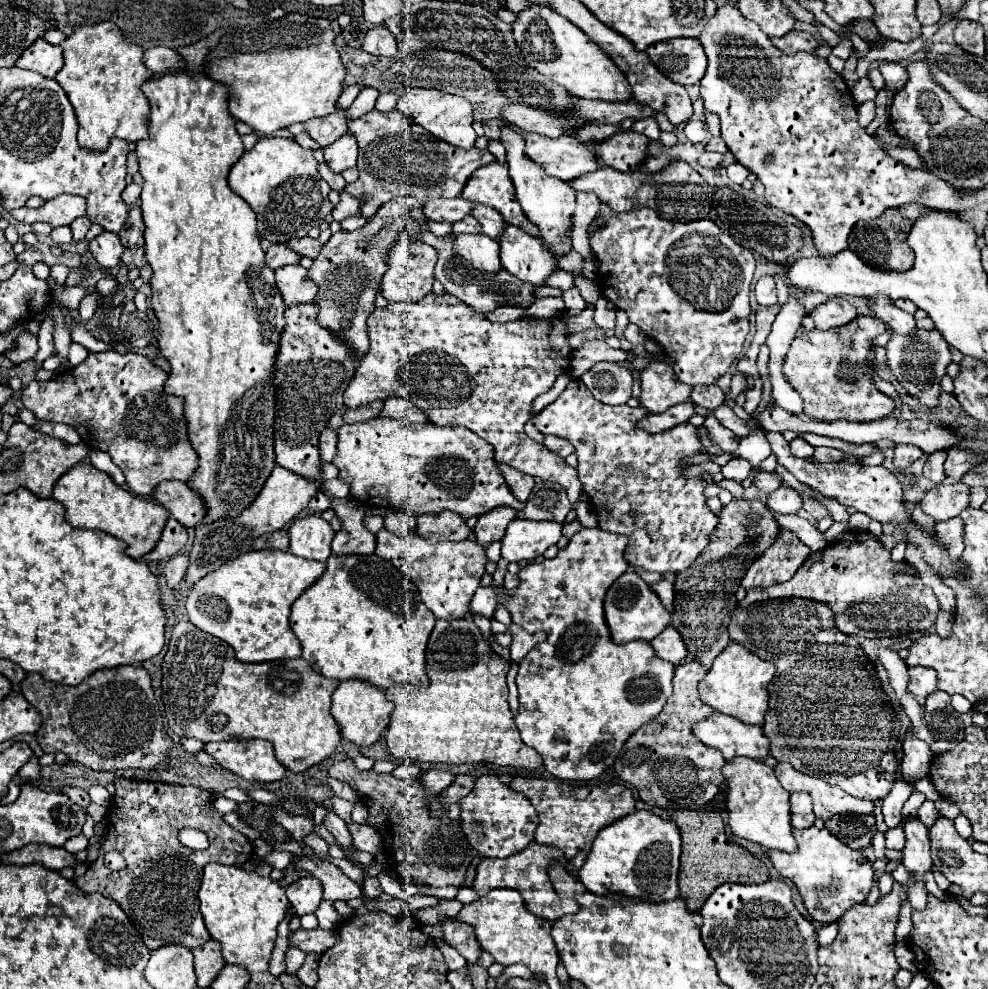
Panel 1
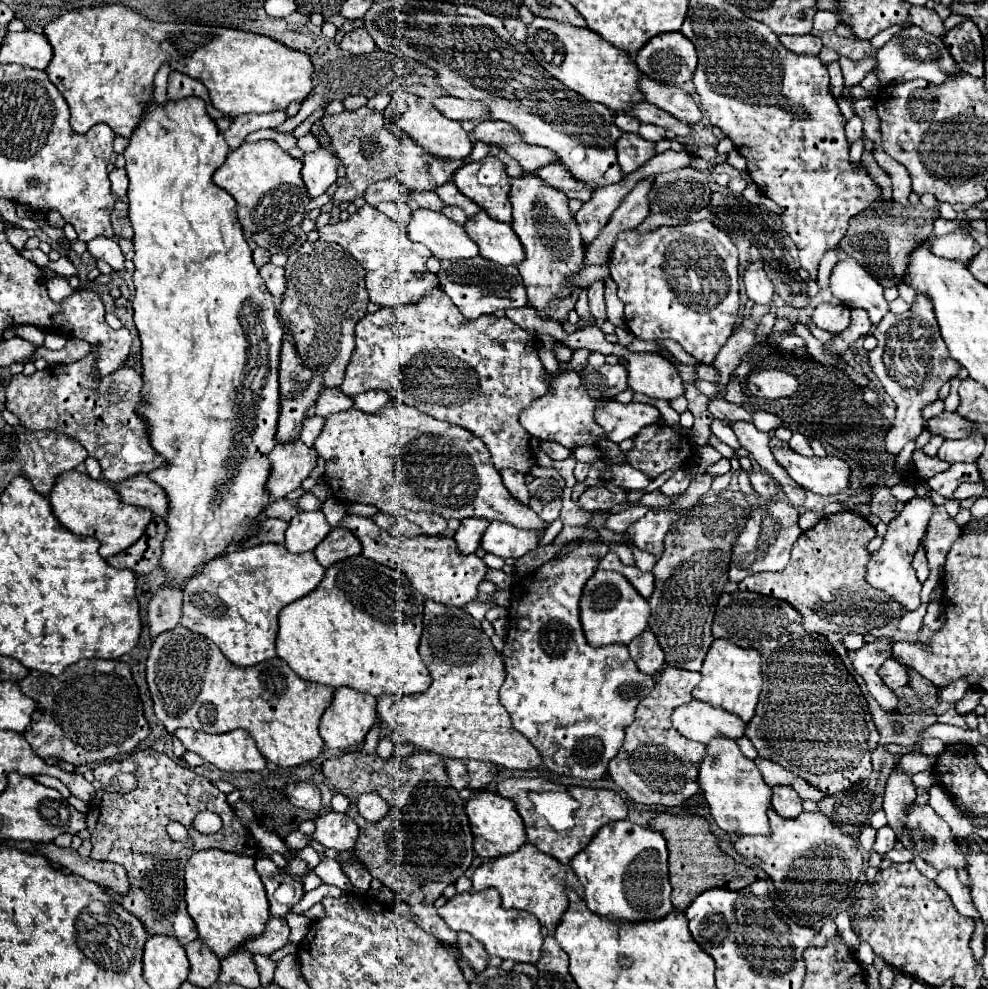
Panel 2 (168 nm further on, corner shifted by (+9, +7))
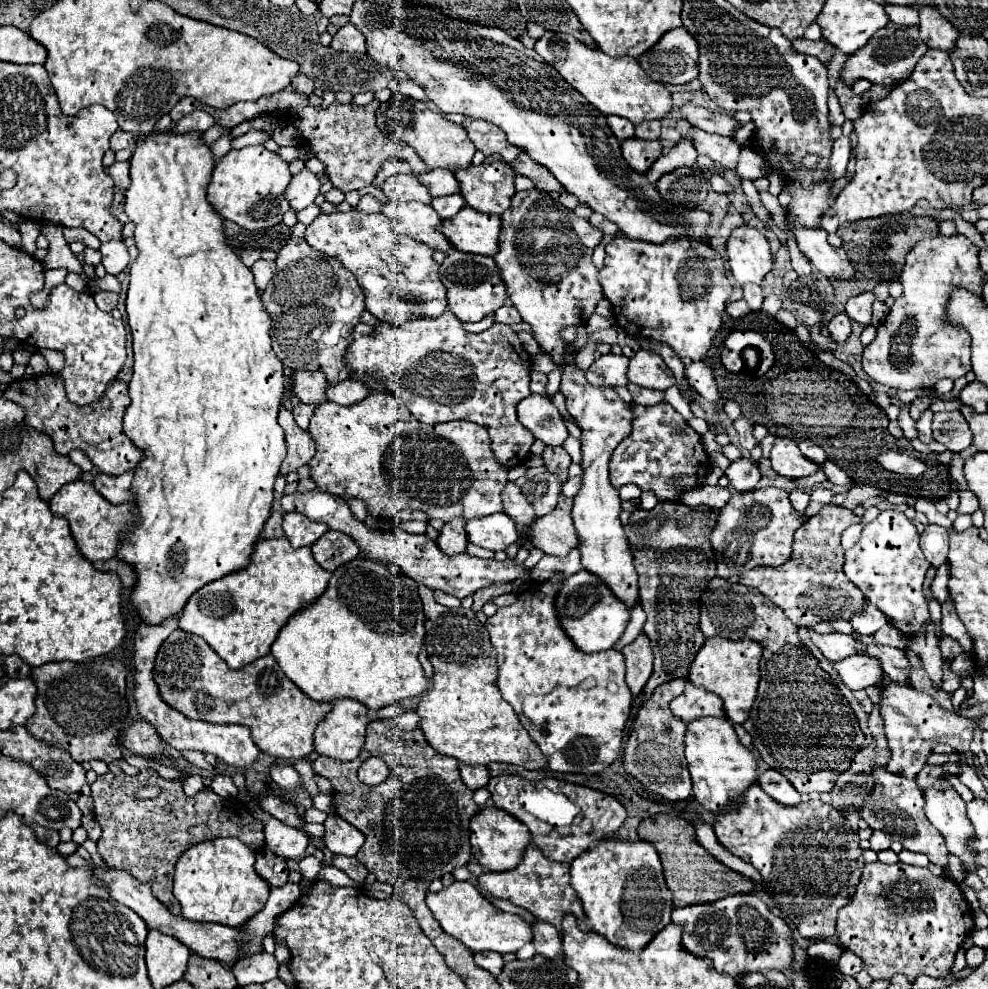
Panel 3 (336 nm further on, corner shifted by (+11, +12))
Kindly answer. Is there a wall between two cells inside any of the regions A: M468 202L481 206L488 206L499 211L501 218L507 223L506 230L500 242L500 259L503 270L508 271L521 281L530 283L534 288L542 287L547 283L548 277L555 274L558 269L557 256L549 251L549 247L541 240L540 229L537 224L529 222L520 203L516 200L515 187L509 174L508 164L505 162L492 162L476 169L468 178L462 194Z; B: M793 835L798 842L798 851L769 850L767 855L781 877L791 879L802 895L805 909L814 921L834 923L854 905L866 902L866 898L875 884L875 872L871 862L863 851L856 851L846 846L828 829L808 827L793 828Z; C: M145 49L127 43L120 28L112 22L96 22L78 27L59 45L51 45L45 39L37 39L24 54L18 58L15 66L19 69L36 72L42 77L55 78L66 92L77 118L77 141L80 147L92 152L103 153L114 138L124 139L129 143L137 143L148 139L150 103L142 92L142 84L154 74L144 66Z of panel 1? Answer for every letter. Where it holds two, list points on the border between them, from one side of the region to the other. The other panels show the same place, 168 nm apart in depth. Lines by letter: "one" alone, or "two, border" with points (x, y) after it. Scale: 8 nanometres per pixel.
A: two, border (507, 225), (514, 224), (531, 236), (540, 238)
B: one
C: two, border (59, 45), (62, 50), (62, 66), (55, 75), (55, 78)

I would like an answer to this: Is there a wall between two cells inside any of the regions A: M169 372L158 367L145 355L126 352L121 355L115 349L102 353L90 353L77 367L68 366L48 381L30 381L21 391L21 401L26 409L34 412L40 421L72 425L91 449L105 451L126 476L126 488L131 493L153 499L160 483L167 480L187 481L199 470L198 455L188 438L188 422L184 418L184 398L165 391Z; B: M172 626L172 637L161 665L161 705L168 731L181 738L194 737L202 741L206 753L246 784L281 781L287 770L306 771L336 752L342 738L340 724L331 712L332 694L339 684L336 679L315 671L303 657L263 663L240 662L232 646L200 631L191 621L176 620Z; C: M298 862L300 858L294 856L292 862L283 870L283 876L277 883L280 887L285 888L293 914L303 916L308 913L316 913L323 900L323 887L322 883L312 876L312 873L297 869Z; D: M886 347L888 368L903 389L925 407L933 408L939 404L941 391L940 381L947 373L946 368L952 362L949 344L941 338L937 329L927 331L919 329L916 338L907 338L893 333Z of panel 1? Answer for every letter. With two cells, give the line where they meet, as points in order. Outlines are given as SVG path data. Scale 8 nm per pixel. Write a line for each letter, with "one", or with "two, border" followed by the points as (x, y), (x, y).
A: one
B: two, border (204, 744), (228, 739), (266, 739), (273, 747), (275, 758), (287, 769)
C: two, border (312, 877), (297, 878), (285, 888)
D: one

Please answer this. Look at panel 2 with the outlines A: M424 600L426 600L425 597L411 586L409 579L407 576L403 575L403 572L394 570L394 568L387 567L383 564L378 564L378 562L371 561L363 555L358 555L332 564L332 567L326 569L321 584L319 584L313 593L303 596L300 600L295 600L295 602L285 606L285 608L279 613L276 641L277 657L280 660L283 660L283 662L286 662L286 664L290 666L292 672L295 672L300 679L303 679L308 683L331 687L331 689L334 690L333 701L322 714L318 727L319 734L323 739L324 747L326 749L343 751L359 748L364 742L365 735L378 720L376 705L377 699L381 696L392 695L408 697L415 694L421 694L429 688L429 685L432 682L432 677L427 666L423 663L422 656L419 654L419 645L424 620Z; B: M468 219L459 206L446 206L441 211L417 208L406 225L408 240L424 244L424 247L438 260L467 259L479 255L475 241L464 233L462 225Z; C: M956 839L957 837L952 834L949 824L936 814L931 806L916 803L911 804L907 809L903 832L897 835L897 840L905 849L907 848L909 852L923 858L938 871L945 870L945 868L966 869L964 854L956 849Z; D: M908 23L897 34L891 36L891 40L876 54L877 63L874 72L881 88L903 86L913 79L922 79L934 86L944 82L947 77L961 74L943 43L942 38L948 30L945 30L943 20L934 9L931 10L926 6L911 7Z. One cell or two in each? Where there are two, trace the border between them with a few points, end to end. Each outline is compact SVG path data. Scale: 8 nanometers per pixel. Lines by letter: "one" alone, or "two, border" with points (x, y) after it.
A: two, border (334, 691), (337, 687), (341, 686), (352, 687), (358, 691), (368, 693), (376, 699)
B: two, border (439, 211), (453, 222), (461, 225)
C: one
D: two, border (909, 24), (914, 23), (929, 34), (941, 39)

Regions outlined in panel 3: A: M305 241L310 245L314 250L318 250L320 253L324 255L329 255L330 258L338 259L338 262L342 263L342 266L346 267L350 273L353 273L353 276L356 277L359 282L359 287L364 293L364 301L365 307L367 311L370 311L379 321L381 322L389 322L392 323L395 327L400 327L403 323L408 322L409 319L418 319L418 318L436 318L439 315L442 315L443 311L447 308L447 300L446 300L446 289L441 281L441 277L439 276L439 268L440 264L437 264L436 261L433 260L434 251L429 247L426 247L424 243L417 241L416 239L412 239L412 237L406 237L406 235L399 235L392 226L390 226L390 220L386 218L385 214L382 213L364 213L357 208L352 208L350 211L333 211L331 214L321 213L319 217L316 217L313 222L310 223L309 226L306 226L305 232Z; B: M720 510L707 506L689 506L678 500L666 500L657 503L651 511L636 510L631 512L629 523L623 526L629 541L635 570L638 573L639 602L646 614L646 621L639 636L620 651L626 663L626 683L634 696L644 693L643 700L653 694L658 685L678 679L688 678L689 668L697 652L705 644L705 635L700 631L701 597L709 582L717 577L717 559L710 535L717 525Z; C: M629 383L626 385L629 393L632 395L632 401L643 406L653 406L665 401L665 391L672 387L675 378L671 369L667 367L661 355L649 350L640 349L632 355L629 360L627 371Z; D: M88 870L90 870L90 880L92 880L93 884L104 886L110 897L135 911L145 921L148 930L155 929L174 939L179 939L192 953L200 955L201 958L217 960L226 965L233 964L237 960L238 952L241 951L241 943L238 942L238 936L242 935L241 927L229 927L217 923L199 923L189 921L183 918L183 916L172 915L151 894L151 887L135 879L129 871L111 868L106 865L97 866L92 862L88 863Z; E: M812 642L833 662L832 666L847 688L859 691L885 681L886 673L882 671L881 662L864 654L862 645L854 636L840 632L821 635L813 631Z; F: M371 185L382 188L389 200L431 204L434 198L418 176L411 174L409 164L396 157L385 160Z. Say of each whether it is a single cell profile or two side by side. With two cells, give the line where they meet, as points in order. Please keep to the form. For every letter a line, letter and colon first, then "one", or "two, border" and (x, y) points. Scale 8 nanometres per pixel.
A: one
B: two, border (642, 632), (649, 640), (653, 654), (652, 672), (644, 685), (643, 691)
C: two, border (629, 382), (634, 382), (647, 388), (659, 389), (664, 392)
D: one
E: two, border (863, 654), (849, 655), (846, 658), (833, 662)
F: two, border (410, 173), (397, 173), (390, 176), (381, 185), (382, 187)

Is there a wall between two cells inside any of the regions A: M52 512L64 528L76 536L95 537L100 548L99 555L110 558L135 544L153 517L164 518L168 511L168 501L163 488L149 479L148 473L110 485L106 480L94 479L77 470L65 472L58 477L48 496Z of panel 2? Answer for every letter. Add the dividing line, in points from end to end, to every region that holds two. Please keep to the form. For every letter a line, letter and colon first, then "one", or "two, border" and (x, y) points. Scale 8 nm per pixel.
A: two, border (114, 485), (113, 488), (124, 503), (131, 506), (145, 507), (154, 516)

